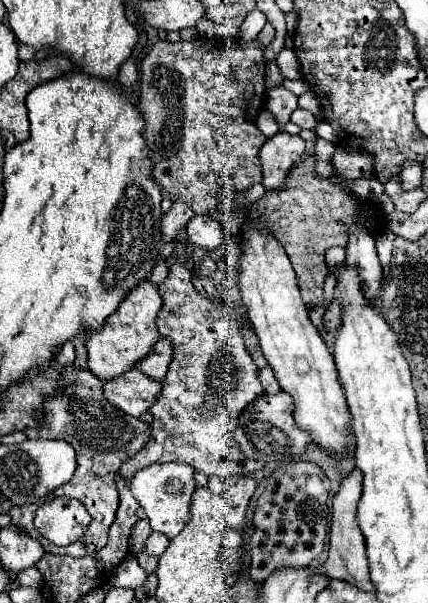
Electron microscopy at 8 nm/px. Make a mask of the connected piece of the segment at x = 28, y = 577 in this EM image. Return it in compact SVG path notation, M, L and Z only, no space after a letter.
M31 567L31 569L21 571L17 577L19 577L19 583L21 585L33 585L33 587L41 587L43 585L43 575L39 573L37 567Z

